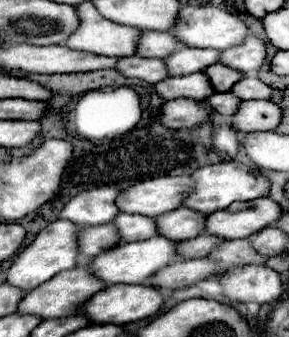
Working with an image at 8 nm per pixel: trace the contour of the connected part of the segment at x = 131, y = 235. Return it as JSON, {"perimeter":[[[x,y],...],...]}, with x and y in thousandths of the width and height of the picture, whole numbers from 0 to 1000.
{"perimeter":[[[415,632],[394,650],[394,668],[408,680],[415,715],[498,715],[526,697],[547,697],[533,650],[512,650],[498,638],[443,638]]]}

